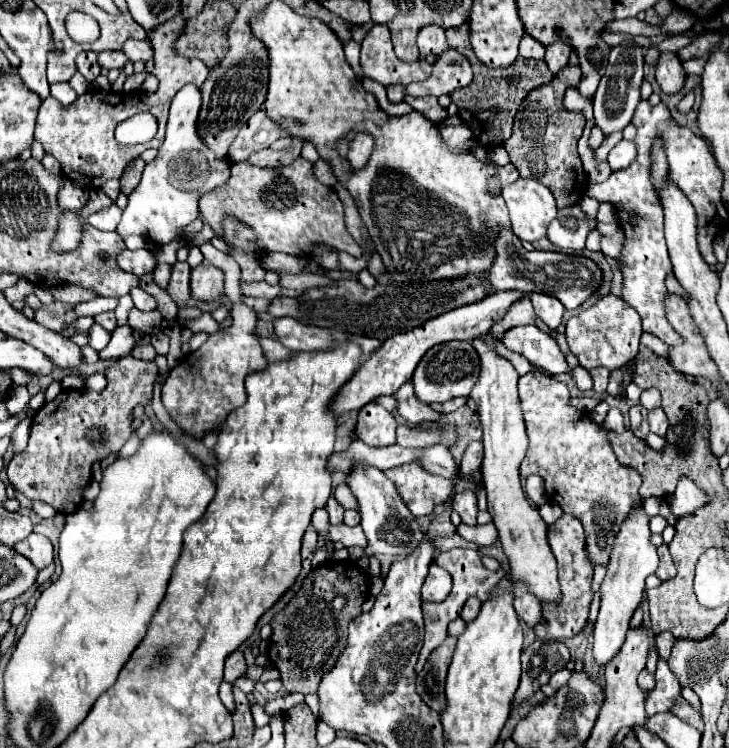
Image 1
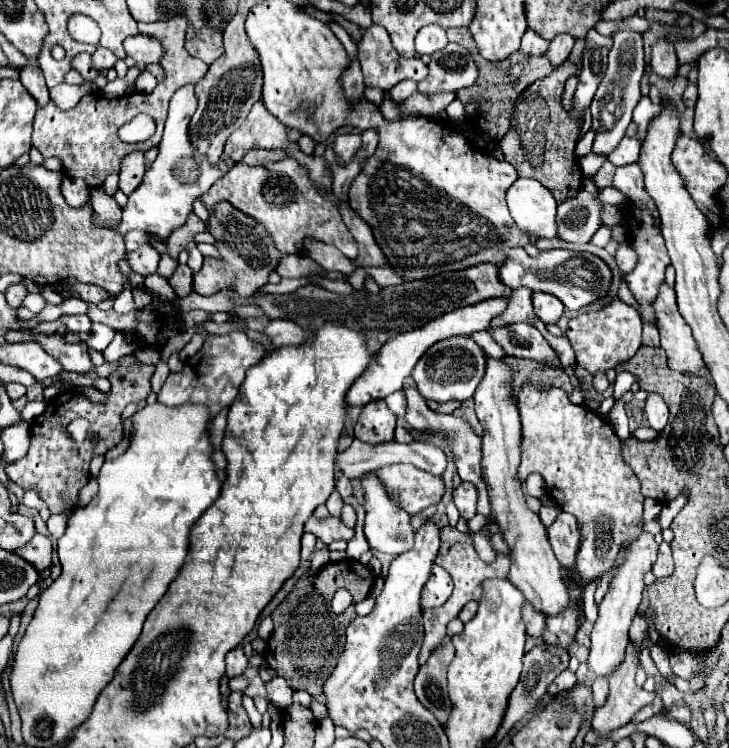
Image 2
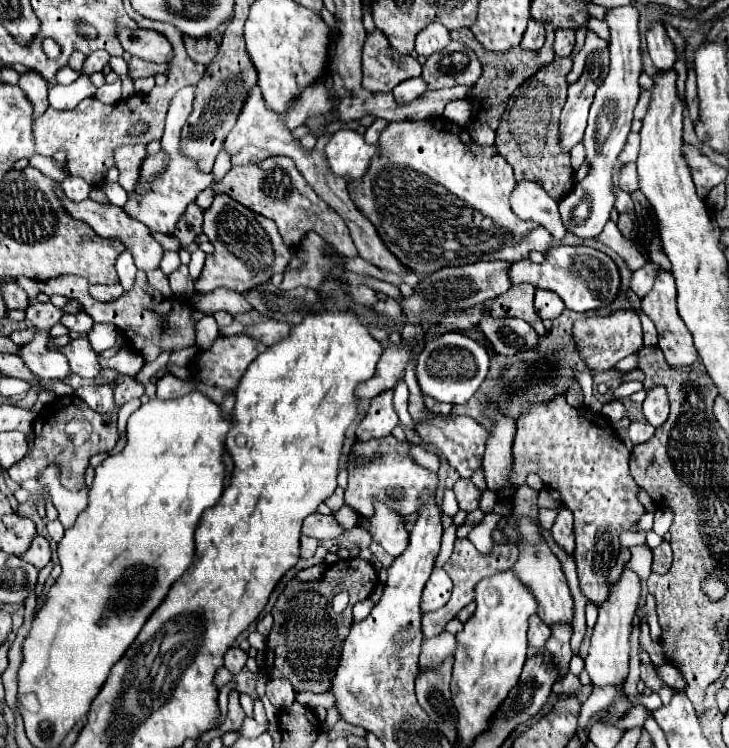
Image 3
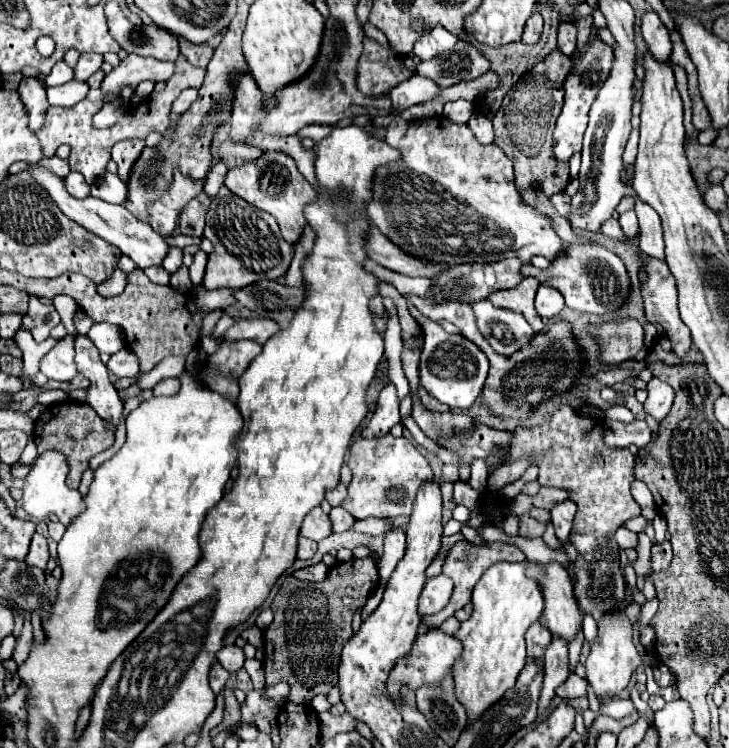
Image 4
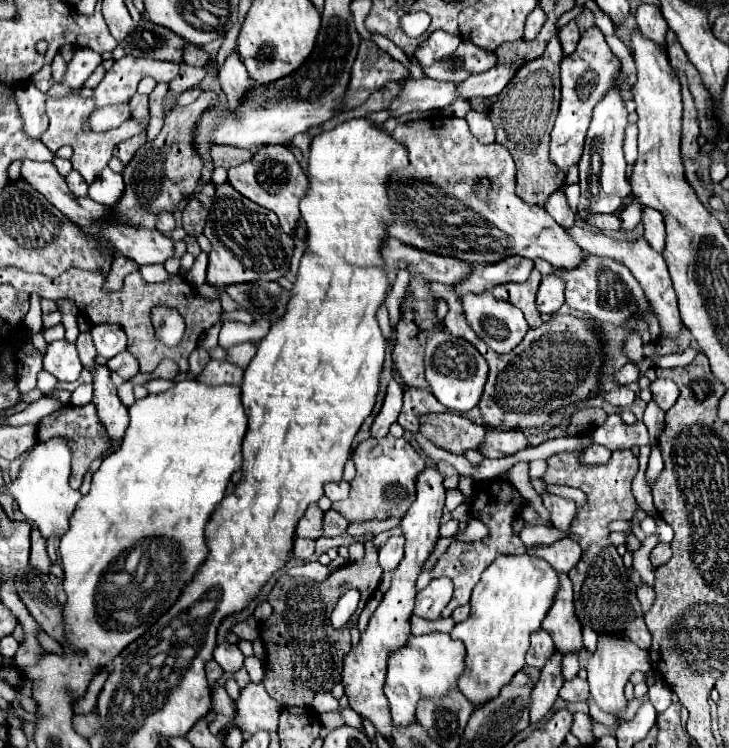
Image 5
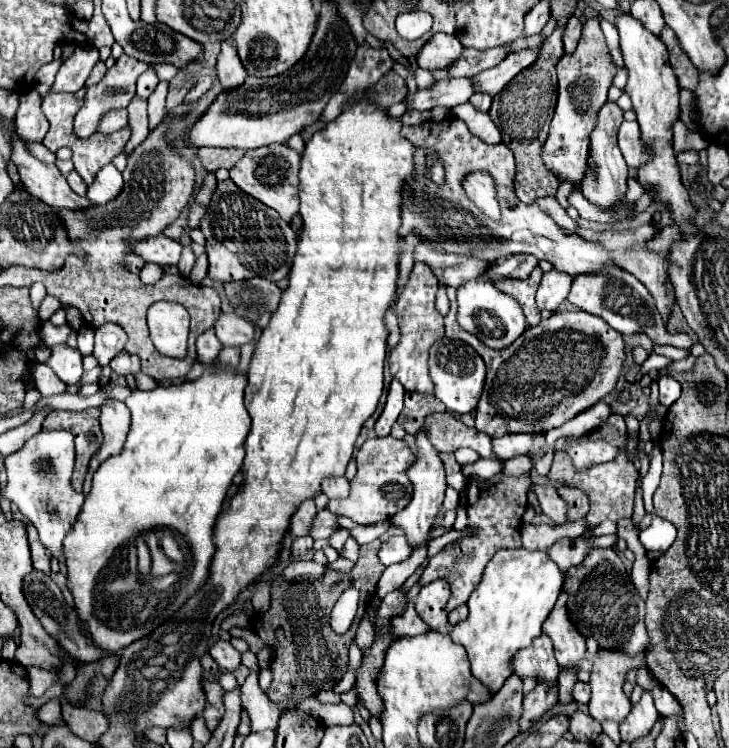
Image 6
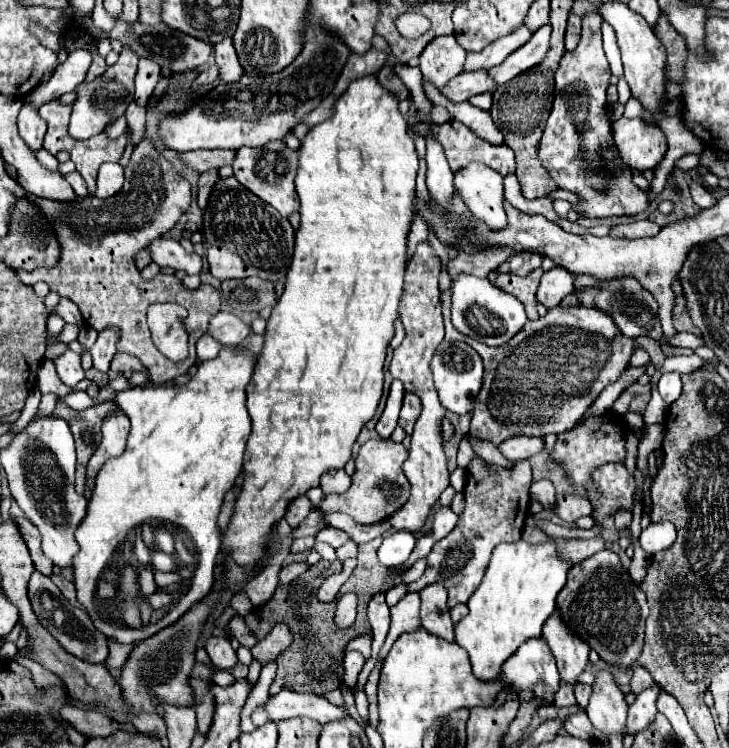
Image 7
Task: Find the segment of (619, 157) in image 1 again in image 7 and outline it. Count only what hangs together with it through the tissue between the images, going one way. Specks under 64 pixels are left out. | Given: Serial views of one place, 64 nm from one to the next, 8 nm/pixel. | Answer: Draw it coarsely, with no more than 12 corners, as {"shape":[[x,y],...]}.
{"shape":[[620,118],[612,132],[624,164],[658,166],[664,132],[640,118]]}

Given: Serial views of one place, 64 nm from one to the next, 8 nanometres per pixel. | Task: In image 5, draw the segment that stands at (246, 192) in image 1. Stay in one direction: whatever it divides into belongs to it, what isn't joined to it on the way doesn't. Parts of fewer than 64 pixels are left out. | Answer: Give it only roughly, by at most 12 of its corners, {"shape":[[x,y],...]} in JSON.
{"shape":[[262,146],[228,184],[292,236],[308,180],[290,148]]}

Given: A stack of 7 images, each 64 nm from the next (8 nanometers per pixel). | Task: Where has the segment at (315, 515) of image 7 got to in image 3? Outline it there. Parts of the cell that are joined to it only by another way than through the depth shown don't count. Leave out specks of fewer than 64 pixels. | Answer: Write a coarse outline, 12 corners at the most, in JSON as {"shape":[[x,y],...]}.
{"shape":[[346,504],[334,514],[346,530],[358,524],[358,514]]}

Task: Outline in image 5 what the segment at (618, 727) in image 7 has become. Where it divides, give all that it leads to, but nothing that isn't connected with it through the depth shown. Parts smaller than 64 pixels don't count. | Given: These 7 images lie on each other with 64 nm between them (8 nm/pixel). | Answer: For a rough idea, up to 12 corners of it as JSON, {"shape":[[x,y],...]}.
{"shape":[[600,634],[588,660],[596,704],[614,714],[648,650],[628,636]]}

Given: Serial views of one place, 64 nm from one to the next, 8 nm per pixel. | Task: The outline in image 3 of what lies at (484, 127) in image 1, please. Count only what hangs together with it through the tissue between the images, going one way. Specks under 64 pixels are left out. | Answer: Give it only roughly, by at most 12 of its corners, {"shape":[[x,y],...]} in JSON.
{"shape":[[470,28],[450,30],[474,50],[482,76],[468,92],[476,122],[498,128],[514,90],[554,60],[554,28],[540,52],[488,54]]}

